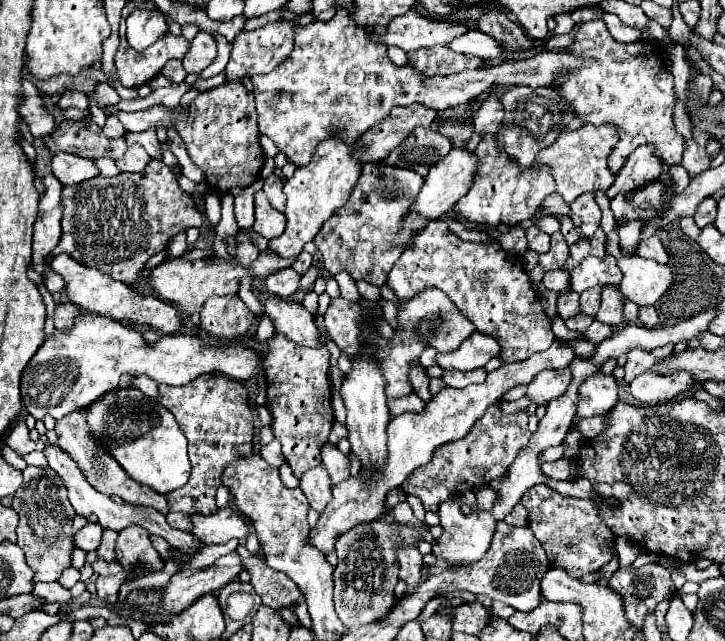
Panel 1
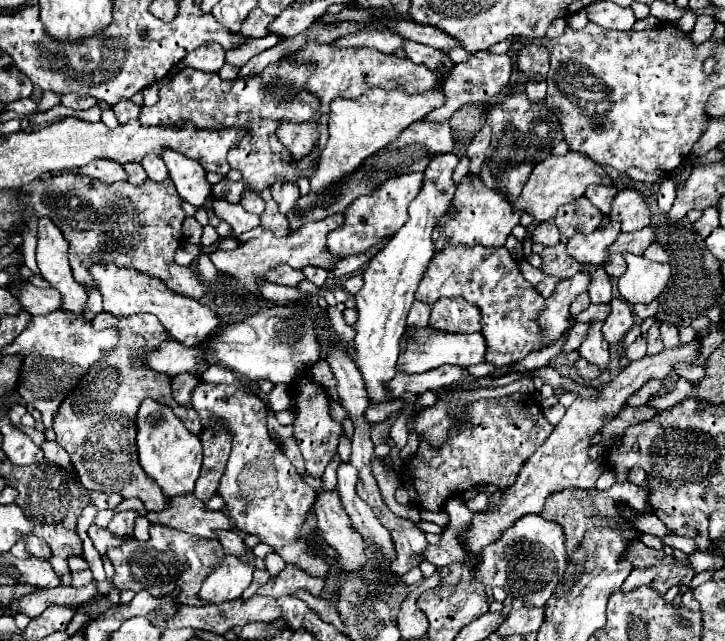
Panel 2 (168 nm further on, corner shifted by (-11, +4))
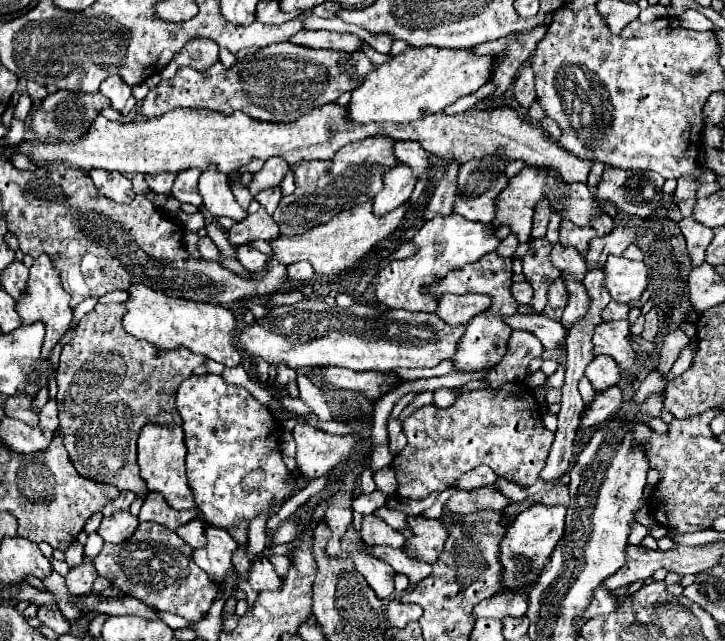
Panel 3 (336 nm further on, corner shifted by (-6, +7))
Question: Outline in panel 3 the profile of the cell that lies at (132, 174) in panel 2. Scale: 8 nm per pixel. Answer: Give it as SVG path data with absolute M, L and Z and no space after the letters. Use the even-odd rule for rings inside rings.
M127 173L125 177L133 183L135 193L145 193L145 191L149 189L149 187L147 187L147 181L145 181L145 175L141 175L141 173Z

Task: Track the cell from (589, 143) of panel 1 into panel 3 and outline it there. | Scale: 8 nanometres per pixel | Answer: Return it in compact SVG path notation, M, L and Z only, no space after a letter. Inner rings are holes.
M523 167L509 183L503 193L499 193L499 201L495 201L497 213L493 217L493 225L507 225L511 233L517 235L519 243L527 243L531 239L531 219L535 213L535 205L543 199L543 185L557 187L563 193L567 185L555 177L549 177L543 169Z

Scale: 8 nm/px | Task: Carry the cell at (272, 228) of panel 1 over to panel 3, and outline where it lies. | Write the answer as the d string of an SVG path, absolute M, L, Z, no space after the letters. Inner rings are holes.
M263 207L229 229L229 241L234 247L251 243L255 239L273 241L275 237L279 237L279 227Z

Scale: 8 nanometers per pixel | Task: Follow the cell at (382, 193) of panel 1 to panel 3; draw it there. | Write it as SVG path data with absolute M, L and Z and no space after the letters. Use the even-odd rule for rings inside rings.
M399 161L399 165L395 165L395 169L389 169L383 175L383 189L373 199L375 215L385 215L385 213L397 209L399 205L403 205L411 197L415 183L417 183L417 179L411 173L411 169L407 169L407 165L403 165Z

